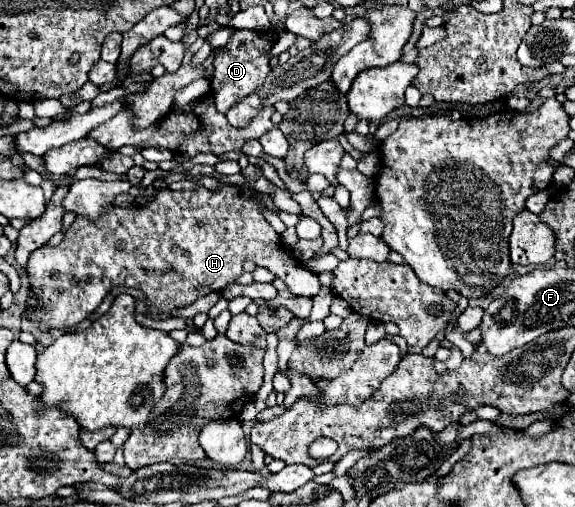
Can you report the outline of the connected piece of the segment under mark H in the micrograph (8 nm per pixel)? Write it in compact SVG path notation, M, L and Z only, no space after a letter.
M225 185L223 189L217 191L209 191L205 187L197 191L161 189L146 205L139 205L133 209L125 207L107 209L107 213L103 213L103 217L99 217L95 225L91 225L91 221L83 221L81 217L77 217L59 247L43 245L29 257L27 263L29 283L31 289L39 295L41 303L45 305L43 309L35 309L33 317L45 321L49 329L71 331L71 327L81 323L87 317L87 313L95 311L101 305L101 299L115 285L139 287L141 291L147 293L147 305L151 307L153 315L169 313L177 307L191 305L193 301L211 291L225 289L229 283L241 277L245 261L253 261L261 267L271 269L281 281L287 283L291 293L301 297L315 297L321 291L319 275L305 269L299 261L295 261L295 257L289 257L285 253L281 237L265 221L261 209L263 205L251 199L247 187L245 193L241 195L241 187Z

